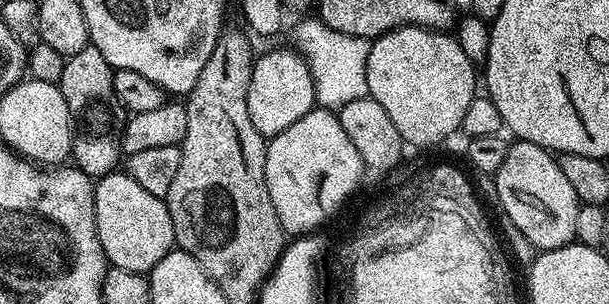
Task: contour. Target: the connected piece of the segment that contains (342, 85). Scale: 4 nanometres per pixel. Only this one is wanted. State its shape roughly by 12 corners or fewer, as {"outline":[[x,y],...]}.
{"outline":[[303,21],[319,108],[369,95],[369,39]]}

